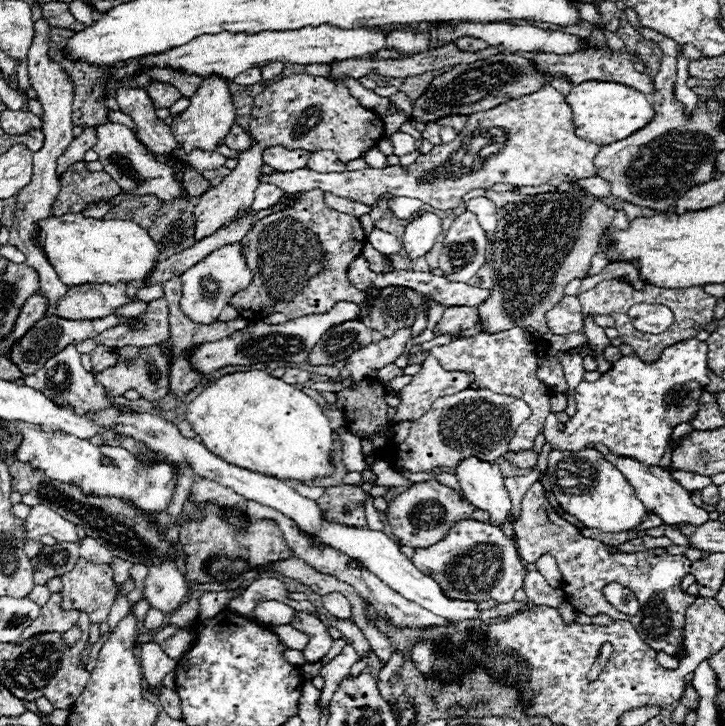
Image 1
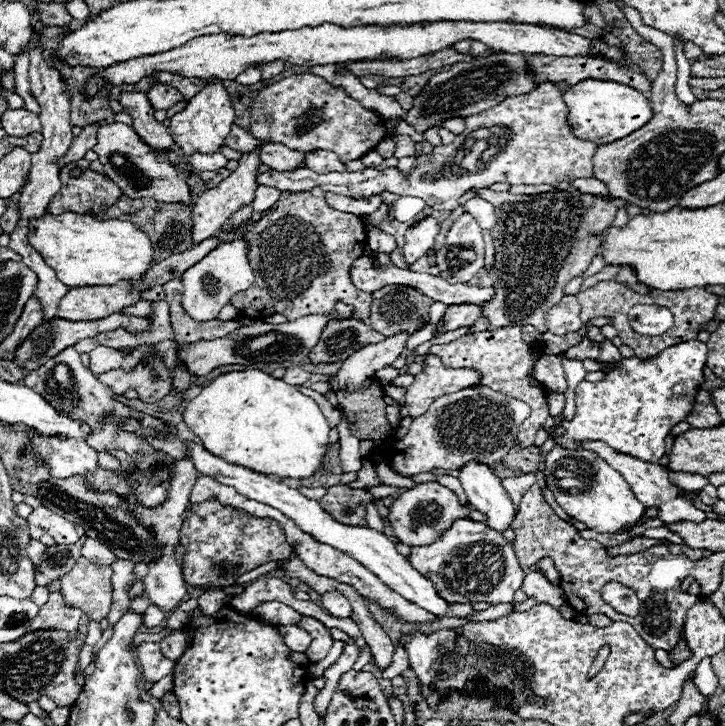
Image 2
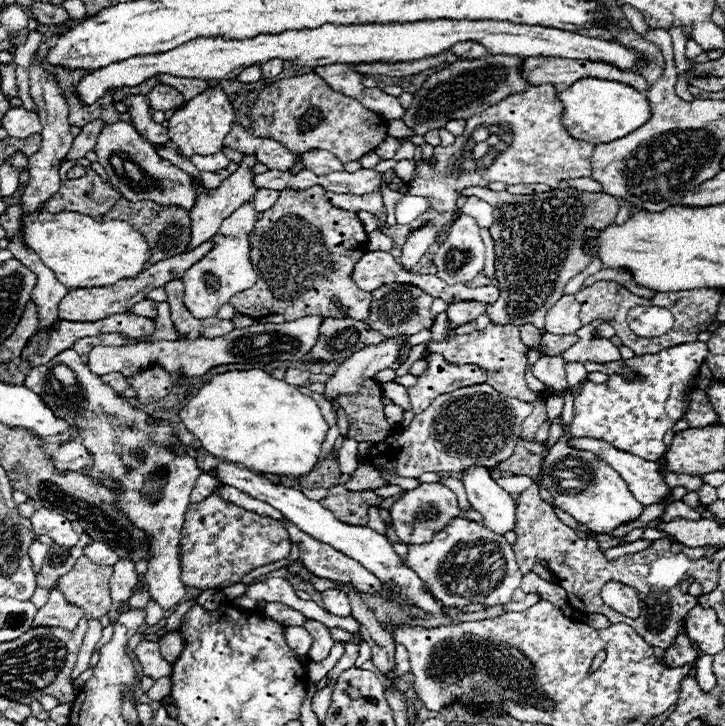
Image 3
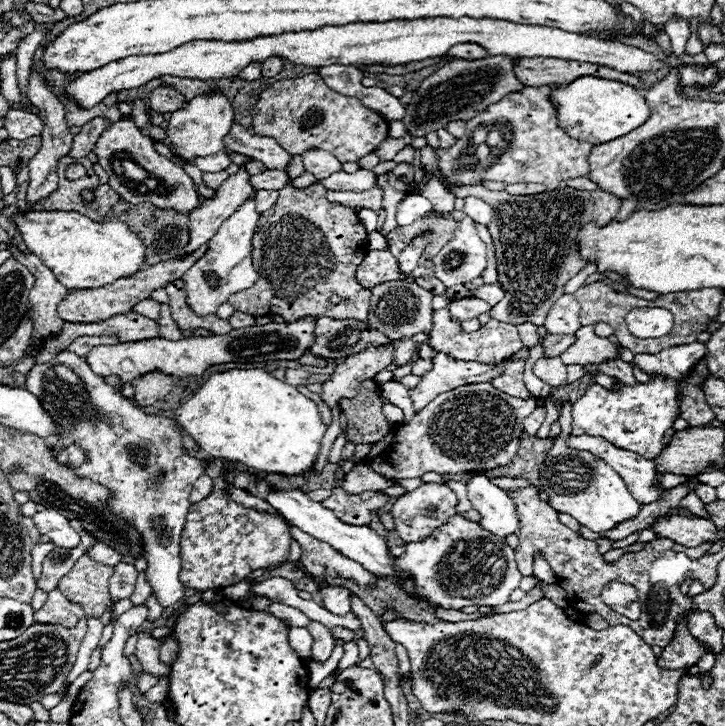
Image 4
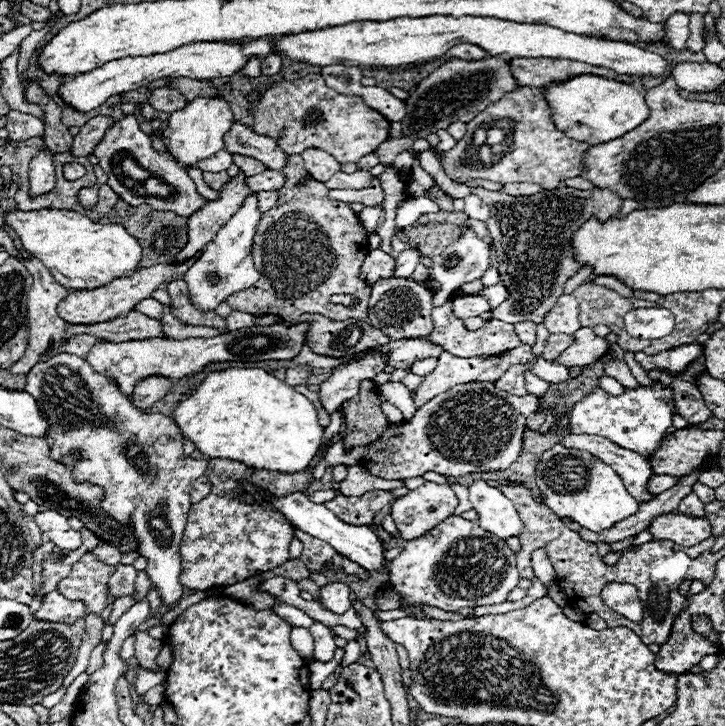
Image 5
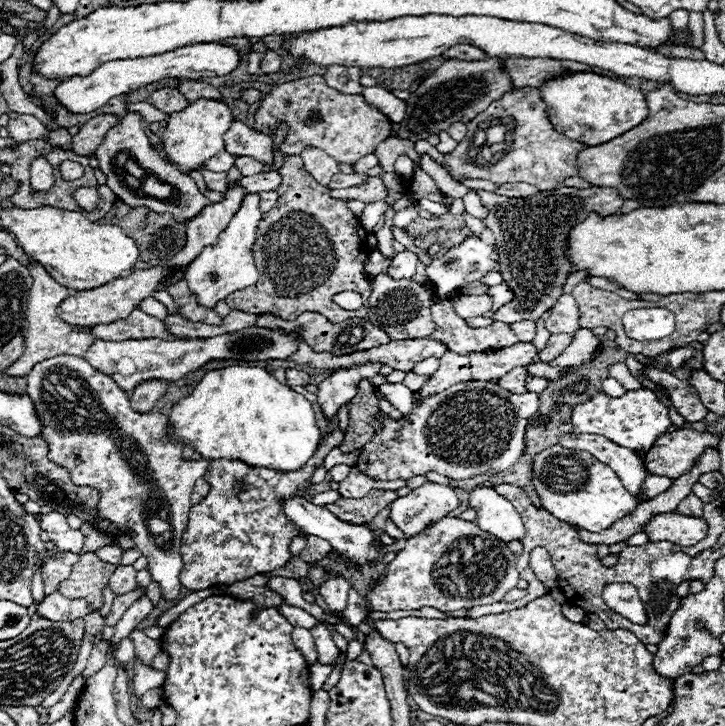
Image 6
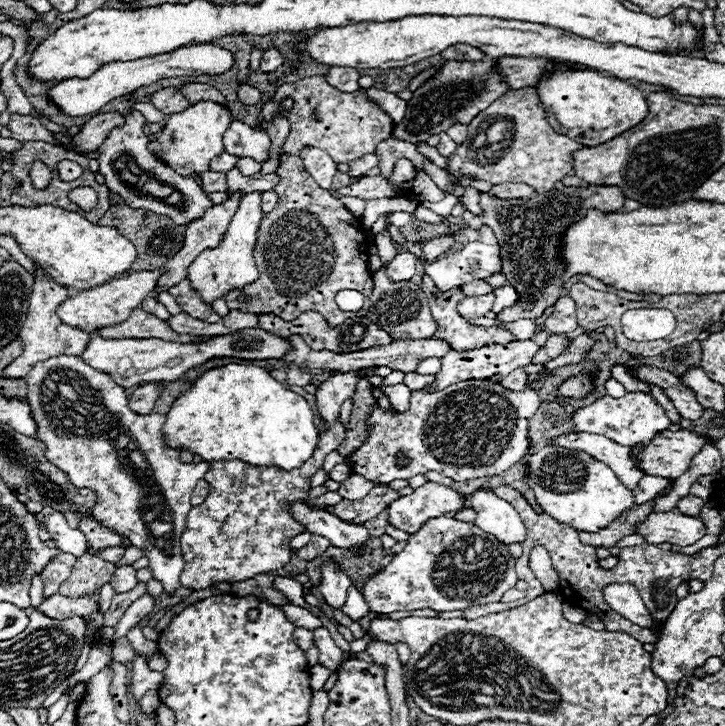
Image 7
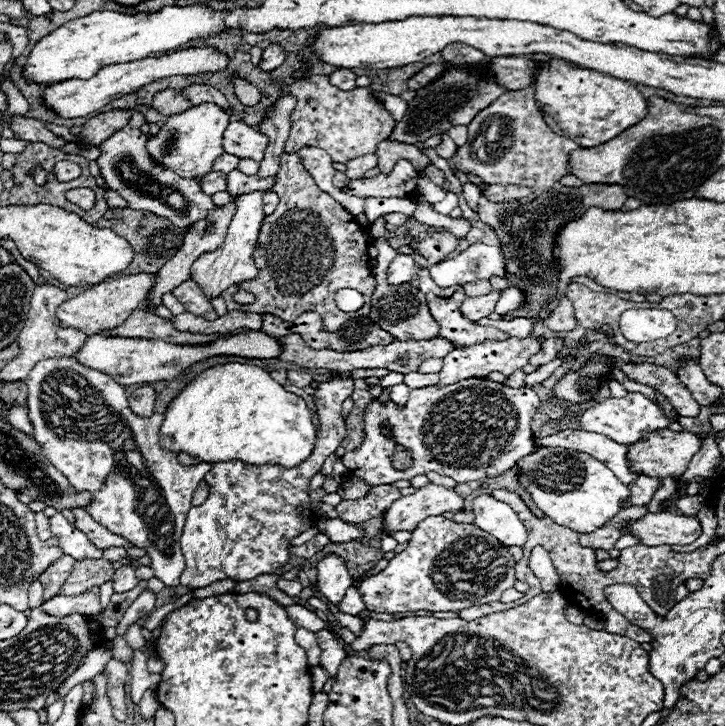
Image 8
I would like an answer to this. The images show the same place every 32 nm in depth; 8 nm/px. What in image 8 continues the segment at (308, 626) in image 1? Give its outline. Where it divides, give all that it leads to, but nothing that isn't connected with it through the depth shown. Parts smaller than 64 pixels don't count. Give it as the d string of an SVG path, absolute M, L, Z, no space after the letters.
M324 630L324 632L318 632L316 638L320 640L320 648L322 648L322 658L320 658L320 666L328 672L330 678L336 676L338 672L338 666L340 662L346 658L346 652L344 648L338 644L338 640L334 638L332 632Z

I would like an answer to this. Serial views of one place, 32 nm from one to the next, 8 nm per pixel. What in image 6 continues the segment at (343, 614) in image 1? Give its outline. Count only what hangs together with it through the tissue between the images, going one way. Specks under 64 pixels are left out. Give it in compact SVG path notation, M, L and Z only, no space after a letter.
M328 574L326 582L318 588L320 596L324 598L326 606L332 612L342 612L342 608L346 608L348 602L348 590L350 590L350 582L344 576L332 576Z

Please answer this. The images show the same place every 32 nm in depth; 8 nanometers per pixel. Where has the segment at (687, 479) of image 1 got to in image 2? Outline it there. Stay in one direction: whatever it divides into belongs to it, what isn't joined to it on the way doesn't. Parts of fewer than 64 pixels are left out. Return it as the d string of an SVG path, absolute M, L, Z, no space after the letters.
M670 472L668 474L670 484L674 482L676 486L684 488L686 492L698 492L704 484L708 484L708 480L700 474L688 474L688 472Z

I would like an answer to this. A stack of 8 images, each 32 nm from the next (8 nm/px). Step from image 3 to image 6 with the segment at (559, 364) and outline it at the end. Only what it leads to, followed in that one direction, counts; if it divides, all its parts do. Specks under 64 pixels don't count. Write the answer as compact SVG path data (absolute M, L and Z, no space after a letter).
M538 362L538 364L528 364L526 370L532 374L532 376L542 376L546 380L552 380L552 378L558 378L560 376L560 370L562 368L550 368L546 362Z

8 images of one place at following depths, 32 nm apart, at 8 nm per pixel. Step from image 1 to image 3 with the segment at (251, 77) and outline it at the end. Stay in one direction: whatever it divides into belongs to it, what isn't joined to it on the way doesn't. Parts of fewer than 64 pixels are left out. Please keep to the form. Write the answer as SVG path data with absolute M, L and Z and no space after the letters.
M252 64L252 66L244 68L244 70L238 74L236 80L240 80L240 82L258 82L260 78L262 78L262 74L260 74L260 64Z

